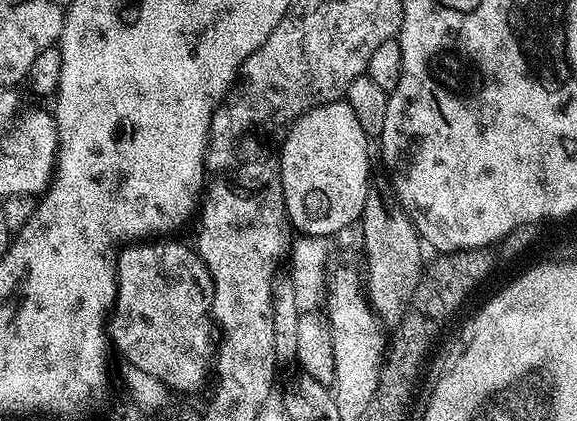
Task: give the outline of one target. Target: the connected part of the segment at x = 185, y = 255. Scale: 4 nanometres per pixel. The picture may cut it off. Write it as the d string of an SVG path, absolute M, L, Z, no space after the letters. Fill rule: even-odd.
M141 239L126 244L116 254L117 297L107 317L107 337L128 364L147 371L147 375L155 375L170 390L189 393L204 383L205 372L211 369L209 325L211 329L213 280L196 248L188 249L181 241L165 240L169 239Z

